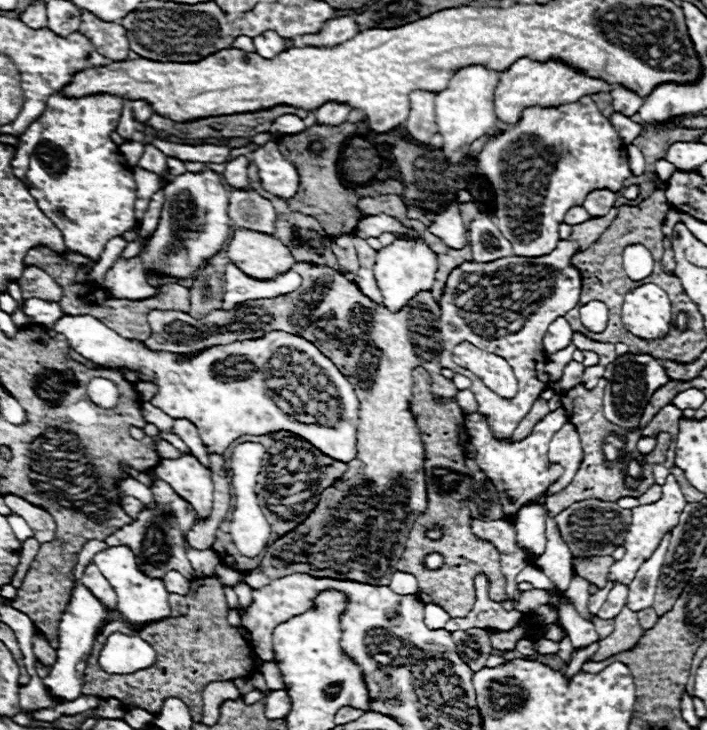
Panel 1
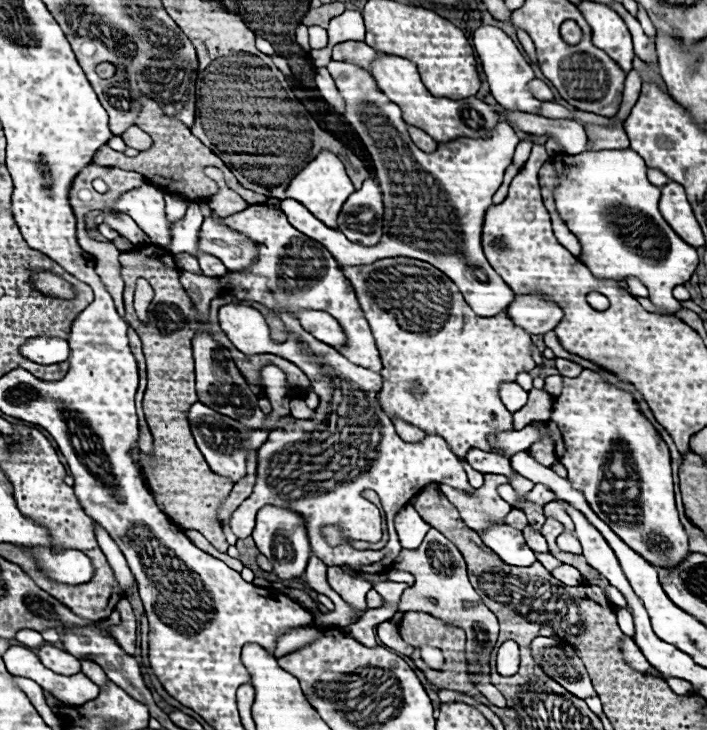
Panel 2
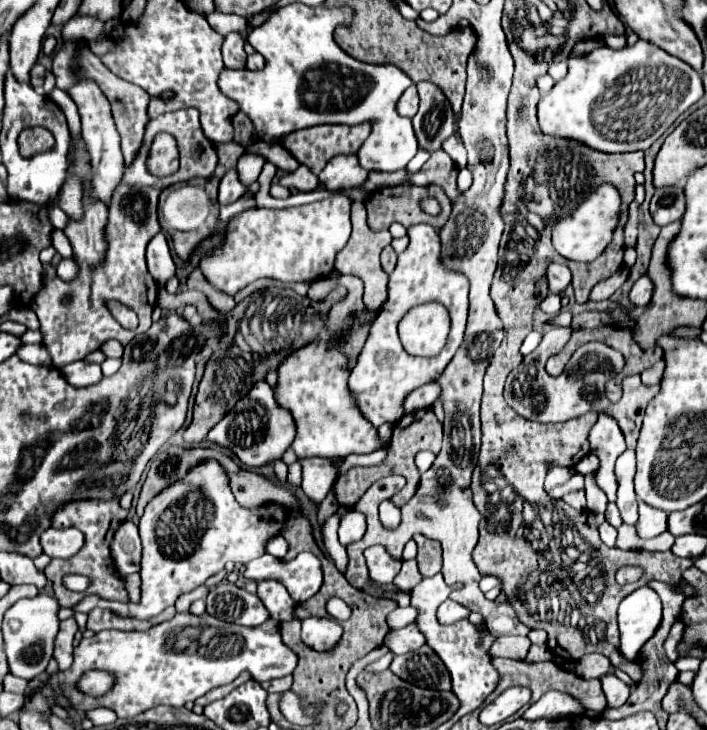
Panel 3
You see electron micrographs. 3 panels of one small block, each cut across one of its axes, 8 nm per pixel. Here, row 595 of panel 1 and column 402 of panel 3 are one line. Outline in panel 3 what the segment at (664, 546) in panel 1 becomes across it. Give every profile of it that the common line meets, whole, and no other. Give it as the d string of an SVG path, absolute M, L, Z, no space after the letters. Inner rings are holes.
M408 624L400 630L392 630L388 632L384 644L390 648L392 654L408 654L408 652L414 652L418 650L422 644L424 644L424 636L418 632L416 624Z

